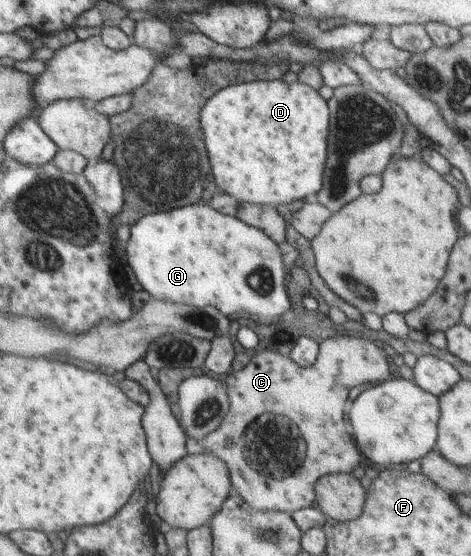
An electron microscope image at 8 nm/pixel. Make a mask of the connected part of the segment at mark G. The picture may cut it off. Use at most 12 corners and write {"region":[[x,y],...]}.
{"region":[[201,203],[129,227],[136,287],[279,319],[278,245]]}

